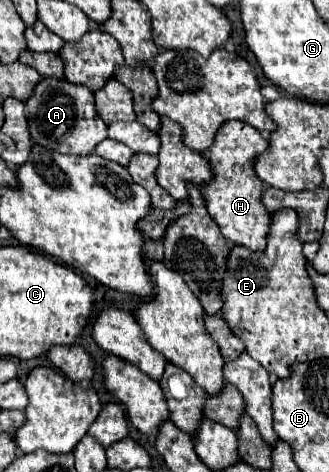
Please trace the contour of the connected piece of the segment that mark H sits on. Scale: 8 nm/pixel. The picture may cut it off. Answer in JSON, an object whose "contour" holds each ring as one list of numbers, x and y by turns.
{"contour":[[227,121,219,127,219,133,215,135,211,147,203,151,213,171,211,181,199,185,205,207,229,243,243,245,251,251,263,251,267,243,265,237,269,233,269,211,263,207,259,195,263,193,263,183,253,171,255,157,261,155,265,149,267,139,251,125,241,121]]}

